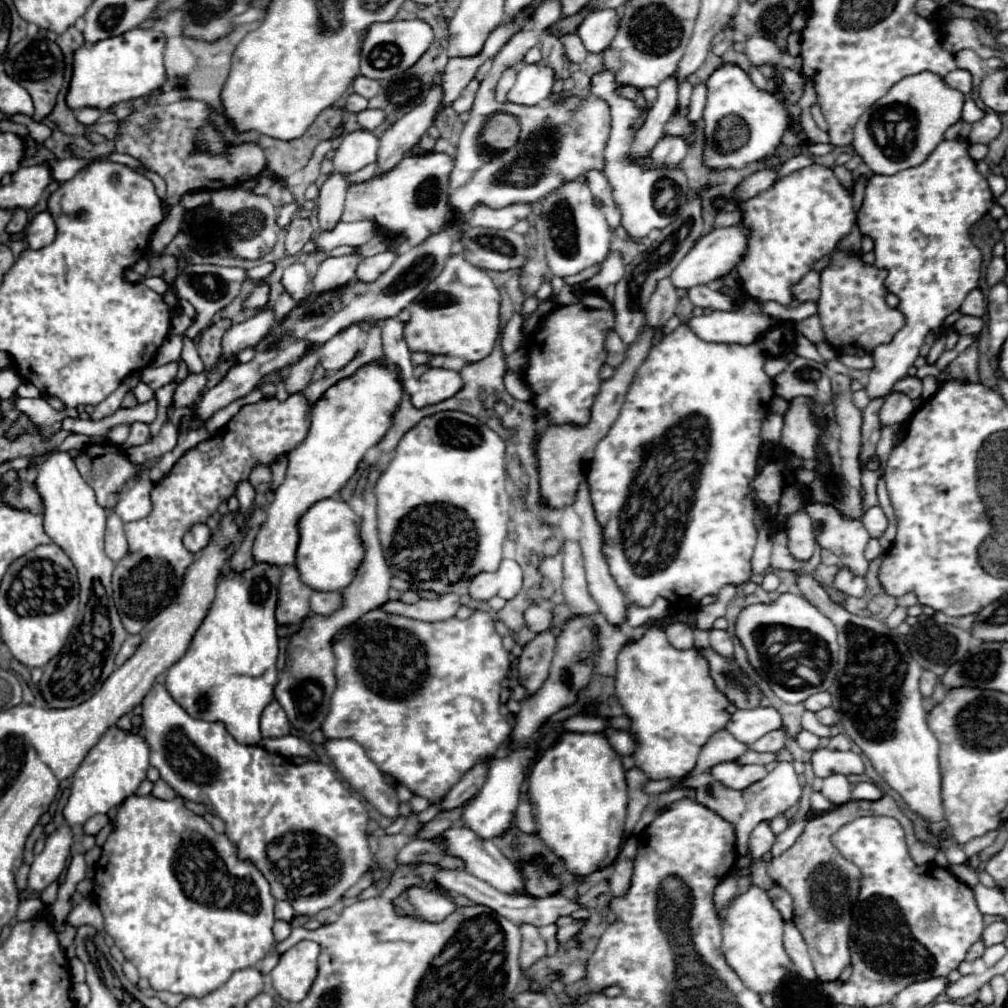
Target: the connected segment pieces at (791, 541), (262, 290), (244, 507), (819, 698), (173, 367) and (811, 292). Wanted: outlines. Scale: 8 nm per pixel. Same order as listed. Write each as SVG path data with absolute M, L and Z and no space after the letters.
M804 512L792 514L786 522L786 534L788 534L788 548L794 558L808 560L816 548L812 522Z
M258 284L254 290L252 290L252 294L244 300L244 308L256 308L256 310L260 310L260 308L264 308L268 304L268 286L266 284Z
M240 484L238 490L236 490L236 498L238 498L238 510L236 514L244 514L248 512L248 508L252 506L252 500L254 500L254 488L248 486L248 484Z
M820 692L820 694L812 694L806 702L804 702L804 708L806 710L812 710L812 712L818 712L822 708L830 706L830 694L828 692Z
M170 362L170 364L164 364L164 366L150 366L146 370L140 372L140 382L148 384L152 390L158 390L162 388L164 384L168 384L170 380L176 378L176 370L178 370L178 364L176 362Z
M816 270L808 272L808 274L800 280L800 284L794 286L794 294L796 294L798 300L802 300L802 302L820 298L820 272L816 272Z

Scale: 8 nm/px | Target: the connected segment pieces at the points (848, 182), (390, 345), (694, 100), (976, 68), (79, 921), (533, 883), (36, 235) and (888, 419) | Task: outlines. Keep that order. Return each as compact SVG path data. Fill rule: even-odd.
M834 166L834 174L840 178L840 182L852 192L852 184L854 184L854 176L846 166Z
M386 318L382 322L382 344L384 344L384 354L386 360L400 366L402 370L402 378L410 378L412 376L412 350L408 350L408 344L404 342L404 326L406 322L400 322L398 318Z
M696 86L694 92L692 92L692 98L690 98L690 104L688 104L688 112L686 112L686 120L696 126L696 122L702 118L702 110L704 110L704 104L706 104L706 86Z
M958 52L956 54L956 64L962 70L968 70L972 74L972 92L978 90L982 78L984 78L984 70L982 70L982 58L976 56L976 52Z
M85 898L80 904L73 907L68 914L65 924L74 927L91 925L99 931L104 930L104 918L97 903L91 898Z
M542 856L516 860L516 870L524 874L524 894L532 898L548 898L552 894L558 894L562 888L560 878L550 874L550 866Z
M48 212L36 214L28 224L28 244L32 250L40 250L48 246L54 240L54 236L56 236L56 226Z
M890 394L884 406L880 408L880 426L894 426L908 422L914 412L914 402L906 394Z

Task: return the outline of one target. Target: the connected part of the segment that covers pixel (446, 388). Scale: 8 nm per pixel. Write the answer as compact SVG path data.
M430 368L420 378L418 392L412 394L412 406L424 408L452 398L462 388L462 378L454 370Z

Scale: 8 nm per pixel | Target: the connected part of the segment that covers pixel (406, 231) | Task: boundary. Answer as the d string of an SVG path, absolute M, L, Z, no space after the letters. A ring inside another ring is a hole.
M426 152L418 156L406 156L392 170L388 170L388 174L378 174L370 180L350 184L340 220L370 220L382 232L390 236L404 236L410 246L416 246L424 242L430 234L438 232L450 218L446 186L452 168L454 160L448 154Z

